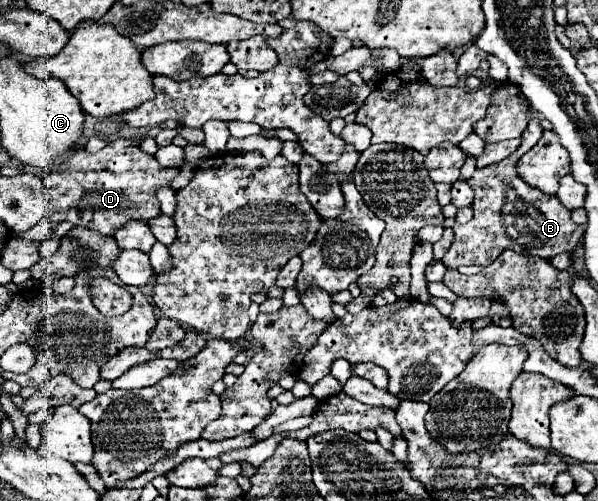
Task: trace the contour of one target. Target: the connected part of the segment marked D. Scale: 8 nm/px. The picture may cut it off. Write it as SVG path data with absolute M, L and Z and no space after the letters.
M131 139L109 141L105 149L89 153L85 149L75 149L71 159L57 165L43 178L49 189L53 213L57 221L71 221L79 227L95 229L103 235L113 235L119 227L129 221L143 221L157 217L161 213L155 189L169 185L179 169L163 169L152 155L139 149Z

